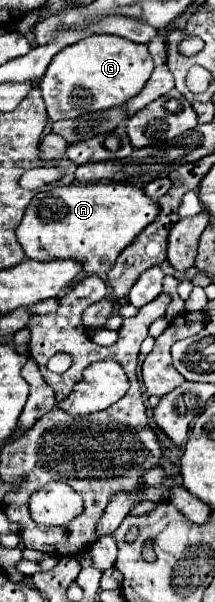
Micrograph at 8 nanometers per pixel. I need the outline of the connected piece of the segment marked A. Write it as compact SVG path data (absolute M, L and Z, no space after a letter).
M71 184L71 186L57 186L47 192L39 192L31 206L27 208L19 228L17 228L17 240L23 246L23 252L31 260L65 260L71 258L75 262L81 262L83 270L87 274L99 274L105 276L105 272L111 270L117 256L127 248L139 232L155 220L157 216L157 204L143 194L141 188L129 186L129 184Z

